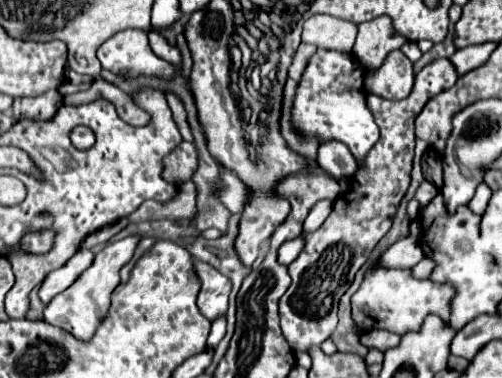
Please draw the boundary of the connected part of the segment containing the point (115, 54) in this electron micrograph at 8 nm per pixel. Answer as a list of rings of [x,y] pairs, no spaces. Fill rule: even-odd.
[[[127,29],[113,39],[105,41],[97,53],[103,69],[113,73],[125,75],[159,75],[159,77],[173,77],[175,67],[163,59],[159,59],[151,47],[145,31]]]

